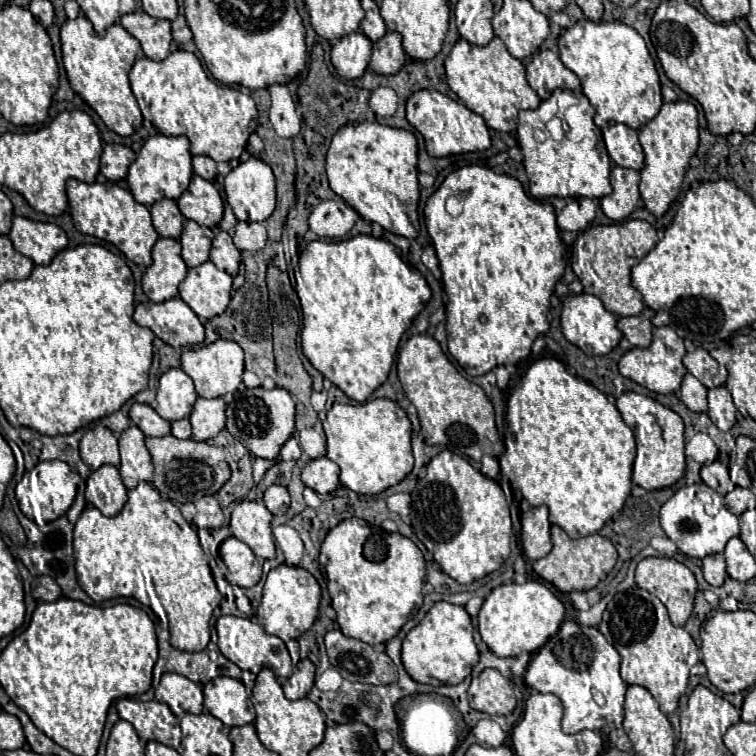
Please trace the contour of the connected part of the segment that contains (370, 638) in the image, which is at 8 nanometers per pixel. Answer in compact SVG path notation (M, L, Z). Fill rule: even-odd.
M359 518L345 519L339 522L335 528L331 528L321 544L319 564L325 568L327 576L327 588L331 596L331 604L337 612L337 624L339 630L349 636L357 638L369 646L385 644L389 638L393 638L399 628L407 622L413 608L419 608L423 604L423 582L425 582L425 558L423 552L405 536L401 534L387 534L387 552L383 560L367 560L363 554L363 546L371 536L371 526Z

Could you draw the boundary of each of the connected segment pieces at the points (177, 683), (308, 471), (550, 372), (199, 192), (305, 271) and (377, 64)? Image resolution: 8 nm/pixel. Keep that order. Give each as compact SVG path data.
M163 674L155 690L155 700L165 702L177 718L183 714L201 714L203 710L203 688L181 674Z
M315 458L309 460L303 468L301 480L305 486L313 488L319 494L329 494L339 484L339 466L329 458Z
M539 358L535 360L529 370L525 372L525 376L521 378L519 386L511 392L509 400L507 400L507 436L505 436L505 452L499 456L499 465L502 476L507 476L511 486L515 490L519 490L523 494L523 498L531 504L531 506L547 506L549 508L549 522L561 526L571 538L583 538L583 536L591 536L597 534L607 520L611 520L625 504L625 498L631 492L631 470L633 470L633 460L635 460L635 436L633 432L627 428L627 424L623 422L619 410L615 404L611 404L607 400L607 396L603 392L599 392L595 386L587 384L585 380L579 380L575 376L571 376L565 366L557 360L557 358Z
M201 176L191 178L189 188L181 194L177 204L183 216L195 220L199 226L215 228L223 216L223 200L217 188Z
M367 234L353 236L349 240L313 240L303 252L289 244L294 250L291 265L299 266L301 277L295 290L303 310L301 328L301 348L305 358L319 370L327 380L331 380L339 390L343 390L351 400L365 402L389 376L395 362L397 346L403 332L411 326L415 316L427 306L431 298L431 288L425 278L413 266L407 266L393 244Z
M387 32L381 40L373 42L373 54L369 70L375 74L395 74L405 62L405 52L401 48L401 36L397 32Z

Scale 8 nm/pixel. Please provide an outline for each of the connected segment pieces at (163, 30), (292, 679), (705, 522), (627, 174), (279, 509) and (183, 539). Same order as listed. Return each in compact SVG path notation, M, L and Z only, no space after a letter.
M143 10L123 14L119 24L139 40L141 50L151 60L165 60L171 52L171 22L147 16Z
M301 660L297 664L297 668L293 670L293 674L287 678L287 682L283 684L285 696L289 700L299 700L305 698L313 686L315 680L315 666L311 660Z
M693 484L679 488L663 506L659 512L661 528L677 544L681 552L693 558L705 558L709 554L721 554L725 550L725 544L729 538L739 534L739 522L737 516L731 514L725 508L723 496L709 488L707 484Z
M613 166L611 186L613 192L601 200L601 208L611 220L625 220L639 204L639 172Z
M273 484L265 490L265 496L263 496L263 502L267 506L267 510L275 516L281 516L287 512L289 508L289 492L285 486L279 486L279 484Z
M141 482L135 490L129 490L127 504L113 518L103 516L95 506L87 506L75 524L73 548L75 548L77 580L89 598L93 598L95 602L111 600L119 596L135 598L156 614L153 615L152 621L154 625L157 625L156 632L157 628L163 630L158 626L160 624L158 617L169 618L169 632L171 632L173 648L179 648L183 652L199 652L207 648L209 620L211 620L215 606L221 600L221 594L215 586L211 568L205 560L205 552L197 538L197 532L181 516L179 508L173 502L161 500L161 496L157 494L157 490L151 488L151 484Z

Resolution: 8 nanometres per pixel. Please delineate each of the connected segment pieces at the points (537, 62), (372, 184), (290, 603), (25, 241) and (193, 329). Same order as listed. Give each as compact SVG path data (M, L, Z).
M553 50L535 52L525 70L529 86L539 94L541 100L547 100L555 88L581 90L579 78L569 68L563 66L559 54Z
M377 122L343 126L333 136L327 152L327 178L331 190L351 204L361 218L377 222L397 236L417 238L417 138L411 132Z
M281 564L269 572L263 586L263 600L257 608L256 618L250 619L265 628L267 634L279 636L281 640L287 642L291 638L299 638L305 630L313 626L319 610L319 600L321 600L321 588L307 570L299 566Z
M15 216L9 238L17 252L31 258L35 264L49 264L57 252L67 246L65 232L49 222L33 222Z
M171 298L159 304L155 302L139 304L135 308L133 320L139 326L151 328L155 336L159 336L163 342L175 348L201 344L205 340L205 330L201 320L181 298Z

